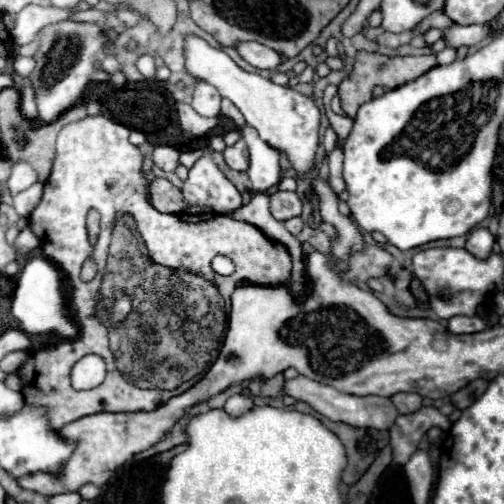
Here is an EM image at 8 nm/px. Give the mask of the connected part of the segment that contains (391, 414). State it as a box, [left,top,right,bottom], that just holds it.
[282,376,398,430]

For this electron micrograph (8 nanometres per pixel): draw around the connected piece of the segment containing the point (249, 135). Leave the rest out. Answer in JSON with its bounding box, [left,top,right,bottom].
[242,126,280,190]

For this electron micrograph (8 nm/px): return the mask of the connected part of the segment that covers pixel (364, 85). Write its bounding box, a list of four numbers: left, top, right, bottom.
[338,50,438,118]

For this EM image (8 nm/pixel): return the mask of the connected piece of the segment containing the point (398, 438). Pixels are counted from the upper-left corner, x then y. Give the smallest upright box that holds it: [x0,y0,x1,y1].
[390,408,450,464]

